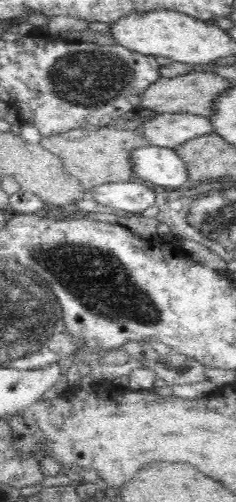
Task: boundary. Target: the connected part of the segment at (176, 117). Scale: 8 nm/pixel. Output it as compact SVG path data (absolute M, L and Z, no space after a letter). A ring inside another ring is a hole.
M159 113L153 114L151 120L140 129L148 138L151 138L151 144L175 149L177 146L191 141L193 138L203 137L215 132L214 123L211 117L201 114L188 113Z

